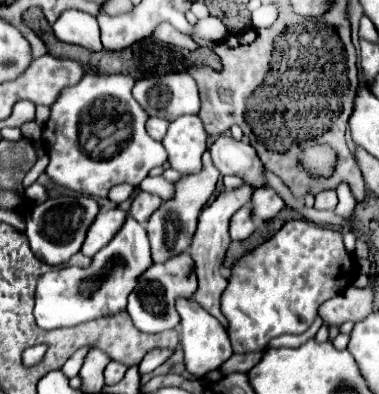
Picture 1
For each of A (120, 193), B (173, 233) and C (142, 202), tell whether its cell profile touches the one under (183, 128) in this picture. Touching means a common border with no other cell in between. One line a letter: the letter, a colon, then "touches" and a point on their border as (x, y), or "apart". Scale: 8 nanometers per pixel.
A: apart
B: touches (201, 166)
C: apart

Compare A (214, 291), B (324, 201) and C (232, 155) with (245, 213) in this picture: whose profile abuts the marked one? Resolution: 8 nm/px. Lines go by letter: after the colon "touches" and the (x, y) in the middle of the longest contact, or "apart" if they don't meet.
A: touches (230, 219)
B: apart
C: apart

